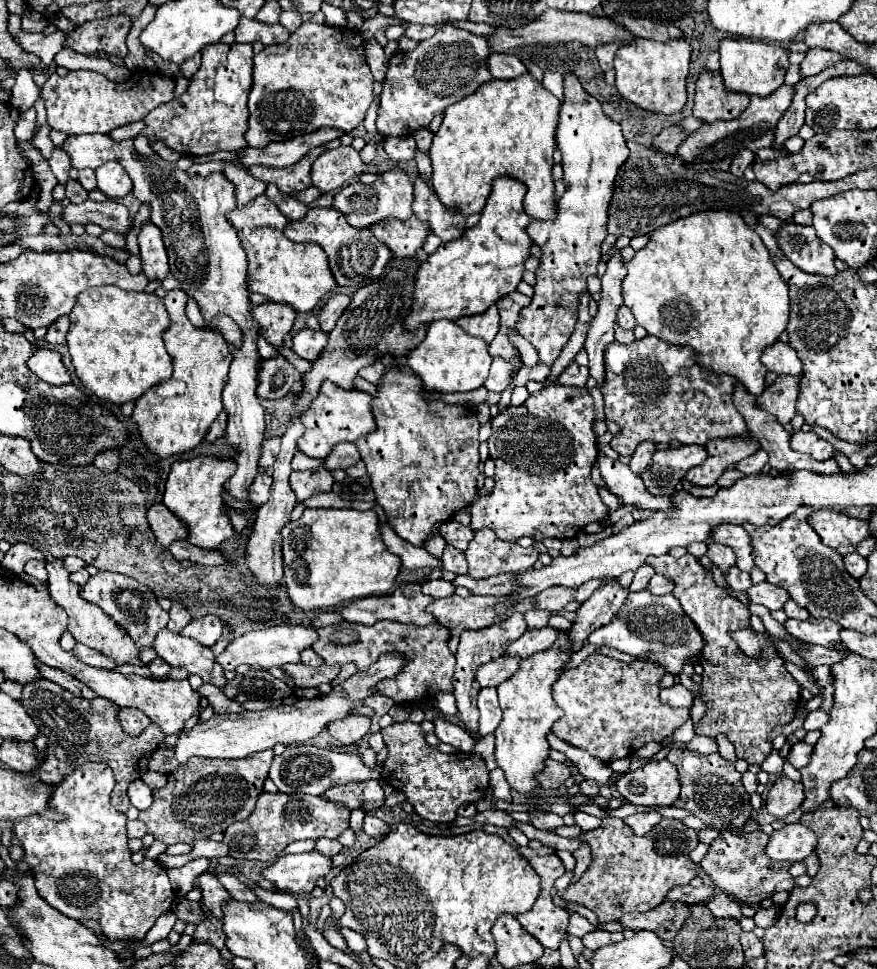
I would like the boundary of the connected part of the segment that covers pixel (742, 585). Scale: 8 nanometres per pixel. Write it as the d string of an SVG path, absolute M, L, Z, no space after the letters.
M732 566L730 570L728 570L728 576L726 576L726 582L728 582L728 586L732 588L732 590L742 590L742 592L746 592L750 586L752 586L752 580L750 580L750 574L746 574L746 572L742 572L738 566Z

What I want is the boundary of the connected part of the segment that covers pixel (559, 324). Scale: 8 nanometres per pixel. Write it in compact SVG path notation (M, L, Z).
M572 72L564 74L564 100L556 126L556 146L562 152L566 192L558 200L554 220L530 222L528 226L528 236L540 246L542 258L540 268L536 270L532 304L524 308L518 324L518 332L538 346L540 362L550 366L574 332L578 320L578 296L586 290L586 278L596 274L600 246L608 234L608 200L612 198L614 178L628 158L620 124L604 114L602 104L582 88Z

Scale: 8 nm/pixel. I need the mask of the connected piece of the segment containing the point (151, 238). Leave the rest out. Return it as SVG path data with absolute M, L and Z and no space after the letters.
M144 222L138 232L138 244L142 252L142 272L148 280L164 280L170 268L160 228L152 222Z

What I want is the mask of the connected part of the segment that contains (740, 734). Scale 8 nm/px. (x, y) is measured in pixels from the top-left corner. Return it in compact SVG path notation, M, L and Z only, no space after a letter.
M686 554L682 558L672 558L668 556L656 556L652 560L648 560L648 564L662 576L670 578L674 582L674 590L672 594L680 600L682 610L688 614L688 618L696 624L696 628L700 630L702 638L704 638L704 648L700 652L700 664L704 668L702 672L702 682L700 682L700 700L706 704L706 714L702 716L702 720L698 720L694 724L694 732L700 736L708 736L708 738L716 738L718 734L726 734L728 740L734 744L736 748L736 756L746 760L748 764L762 764L764 758L772 752L772 748L764 748L768 742L768 734L772 732L774 726L780 724L788 724L794 716L796 710L800 706L800 686L798 682L790 676L790 672L784 668L784 660L776 654L774 648L764 648L760 658L752 658L746 656L738 644L732 640L732 632L740 630L740 628L750 628L750 610L740 604L738 600L730 598L712 578L712 572L706 570L698 558Z

